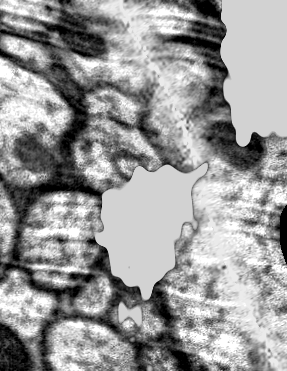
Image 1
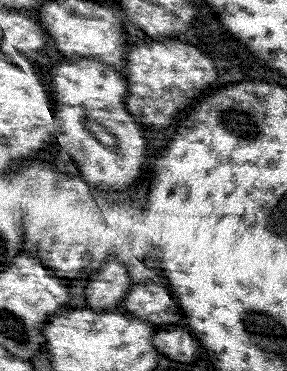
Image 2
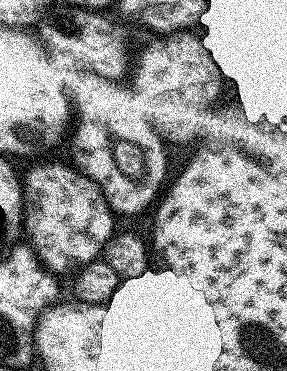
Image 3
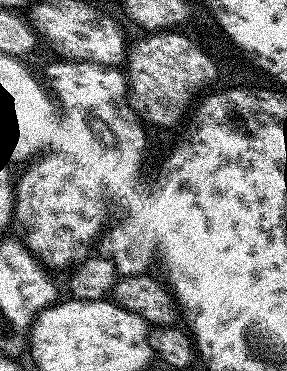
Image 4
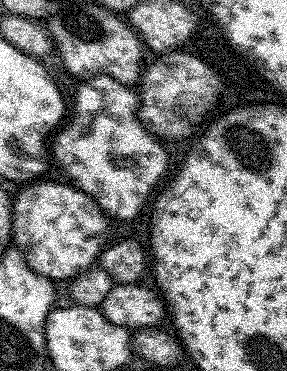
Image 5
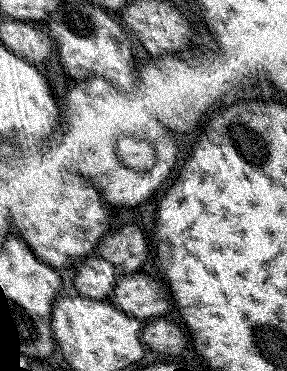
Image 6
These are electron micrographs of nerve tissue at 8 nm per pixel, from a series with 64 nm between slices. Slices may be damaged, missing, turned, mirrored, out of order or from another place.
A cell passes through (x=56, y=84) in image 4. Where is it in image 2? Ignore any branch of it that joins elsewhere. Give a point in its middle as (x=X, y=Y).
(x=87, y=90)

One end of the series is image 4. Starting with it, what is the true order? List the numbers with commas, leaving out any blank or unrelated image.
4, 2, 3, 6, 1, 5

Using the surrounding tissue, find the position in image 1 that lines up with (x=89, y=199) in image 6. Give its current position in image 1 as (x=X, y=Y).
(x=92, y=207)

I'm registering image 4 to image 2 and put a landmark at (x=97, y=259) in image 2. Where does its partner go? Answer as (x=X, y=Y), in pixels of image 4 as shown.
(x=80, y=256)

